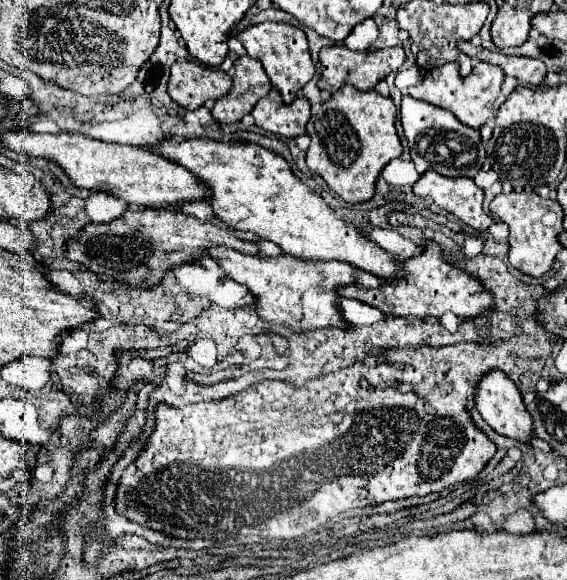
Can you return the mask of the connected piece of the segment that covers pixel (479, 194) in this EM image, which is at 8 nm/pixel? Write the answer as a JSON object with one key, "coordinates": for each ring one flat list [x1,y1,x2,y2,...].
{"coordinates":[[427,170,413,186,413,194,431,198,477,232,485,232,495,222,483,212,483,190,471,178,445,178]]}

